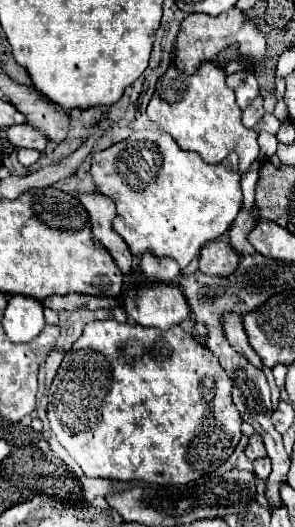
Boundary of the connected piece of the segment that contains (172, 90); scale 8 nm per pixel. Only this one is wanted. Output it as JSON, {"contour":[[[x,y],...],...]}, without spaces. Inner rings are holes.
{"contour":[[[206,62],[202,64],[202,68],[198,68],[198,72],[194,76],[186,76],[182,72],[178,72],[174,66],[170,66],[166,70],[166,74],[158,80],[156,84],[156,90],[154,90],[154,96],[148,104],[148,116],[152,122],[156,122],[164,132],[168,132],[176,144],[182,148],[182,150],[192,150],[192,152],[198,152],[208,164],[218,164],[222,162],[228,154],[238,154],[238,168],[240,168],[240,174],[244,176],[250,166],[260,158],[260,146],[256,142],[258,134],[250,128],[246,128],[242,122],[240,122],[240,108],[236,104],[236,98],[234,98],[234,92],[226,86],[226,74],[222,68],[216,68],[212,62]]]}

